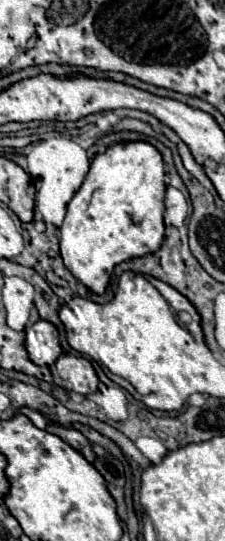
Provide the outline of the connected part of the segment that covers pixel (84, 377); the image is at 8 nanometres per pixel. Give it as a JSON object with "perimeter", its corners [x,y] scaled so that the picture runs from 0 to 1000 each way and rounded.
{"perimeter":[[[316,654],[262,658],[253,691],[271,695],[280,717],[298,725],[351,725],[369,732],[413,728],[440,710],[413,673],[369,658],[316,658]]]}

